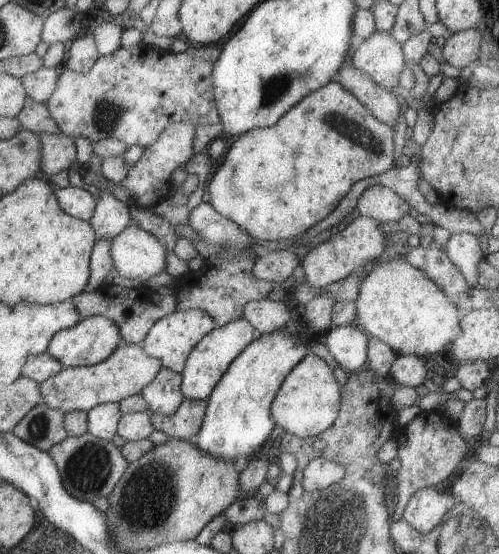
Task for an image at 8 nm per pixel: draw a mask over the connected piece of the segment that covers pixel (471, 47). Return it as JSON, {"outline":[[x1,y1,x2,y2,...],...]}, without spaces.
{"outline":[[463,30,446,38,441,55,451,67,460,70,478,59,479,46,480,33,477,30]]}

